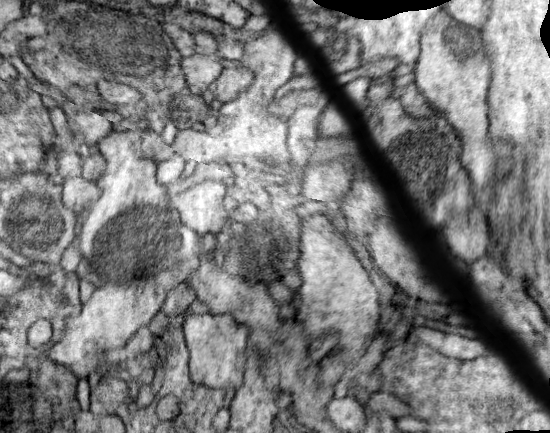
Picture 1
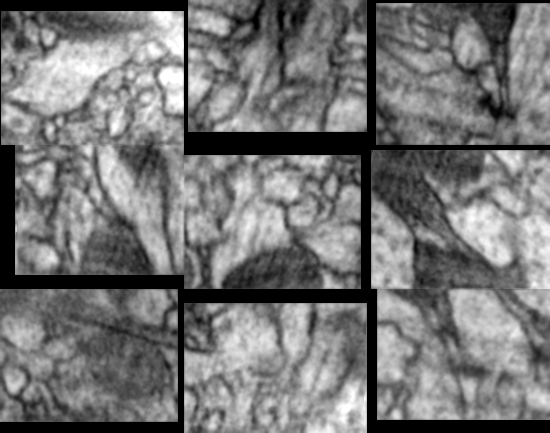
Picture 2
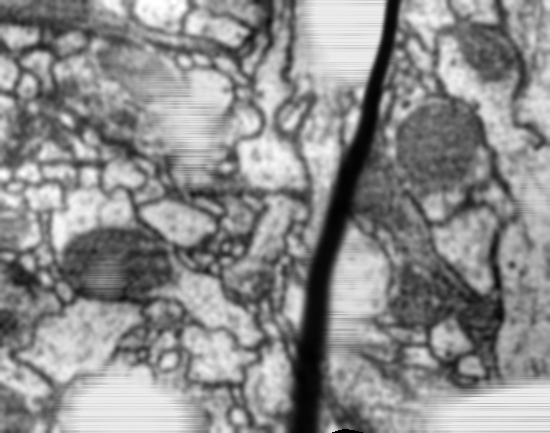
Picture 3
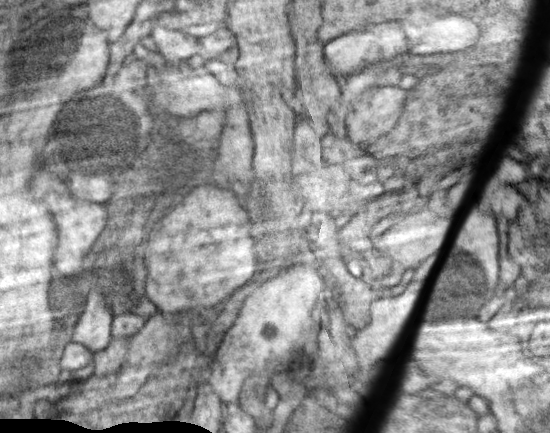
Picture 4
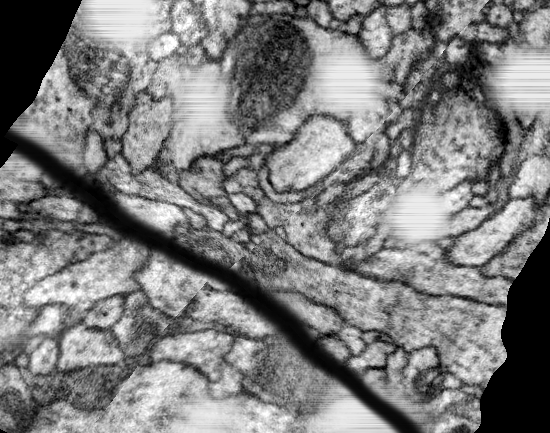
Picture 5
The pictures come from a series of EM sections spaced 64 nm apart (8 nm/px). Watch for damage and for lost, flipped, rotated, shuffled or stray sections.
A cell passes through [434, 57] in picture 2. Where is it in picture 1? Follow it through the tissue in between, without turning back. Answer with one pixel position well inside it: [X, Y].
[455, 346]

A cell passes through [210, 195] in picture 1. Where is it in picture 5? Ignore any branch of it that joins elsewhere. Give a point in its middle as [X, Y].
[318, 147]

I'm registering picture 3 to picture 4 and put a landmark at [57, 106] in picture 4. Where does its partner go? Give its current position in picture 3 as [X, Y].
[478, 113]

